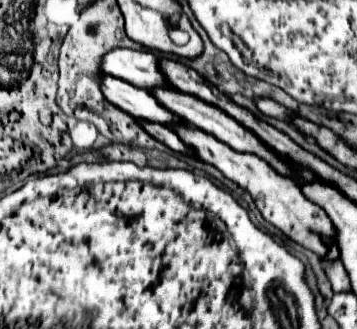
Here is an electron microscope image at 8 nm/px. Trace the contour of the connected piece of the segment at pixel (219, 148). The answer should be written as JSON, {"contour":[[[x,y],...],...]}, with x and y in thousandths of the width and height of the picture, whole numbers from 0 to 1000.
{"contour":[[[499,377],[499,389],[487,389],[487,401],[499,401],[499,413],[510,413],[510,426],[521,426],[521,438],[532,438],[549,456],[549,474],[560,486],[605,505],[639,547],[678,565],[706,596],[706,608],[711,608],[717,632],[728,638],[728,650],[739,657],[739,669],[751,669],[779,699],[790,699],[807,723],[846,742],[852,754],[885,766],[891,778],[913,772],[913,742],[896,729],[896,717],[908,711],[908,717],[936,723],[924,663],[913,657],[913,644],[902,632],[891,632],[891,620],[857,608],[857,596],[846,596],[840,571],[807,535],[779,529],[728,474],[700,468],[700,462],[661,462],[644,444],[622,438],[611,419],[588,413],[583,401],[566,401],[560,389],[543,389],[527,377]]]}

